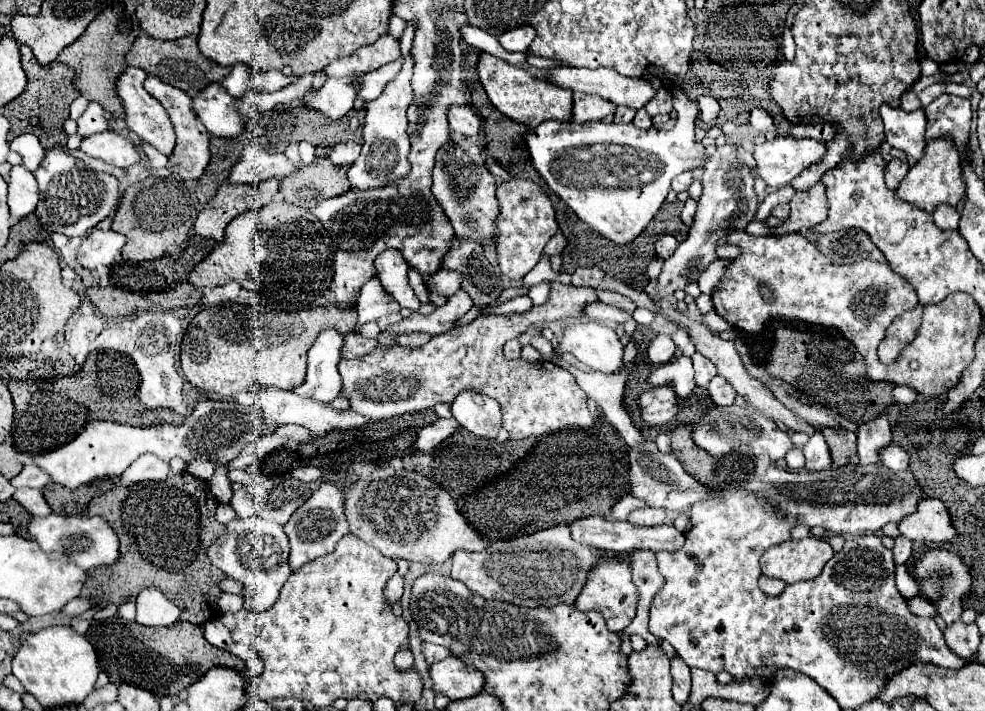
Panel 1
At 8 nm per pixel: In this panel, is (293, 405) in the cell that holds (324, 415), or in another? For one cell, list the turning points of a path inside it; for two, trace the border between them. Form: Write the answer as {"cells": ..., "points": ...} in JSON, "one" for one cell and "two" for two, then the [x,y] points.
{"cells":"one","points":[[309,413]]}

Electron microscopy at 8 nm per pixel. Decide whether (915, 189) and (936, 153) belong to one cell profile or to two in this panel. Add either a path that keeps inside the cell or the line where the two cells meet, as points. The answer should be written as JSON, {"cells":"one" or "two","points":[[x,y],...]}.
{"cells":"one","points":[[914,188]]}

